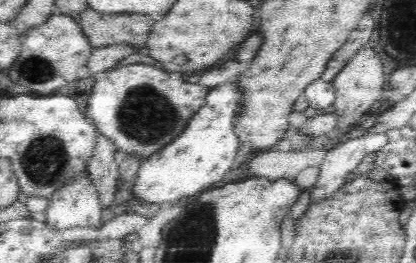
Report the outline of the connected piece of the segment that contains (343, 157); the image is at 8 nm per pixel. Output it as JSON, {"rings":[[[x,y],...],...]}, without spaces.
{"rings":[[[365,134],[332,148],[319,165],[314,185],[308,189],[311,203],[308,208],[332,197],[357,169],[362,157],[382,149],[388,141],[386,134]]]}

